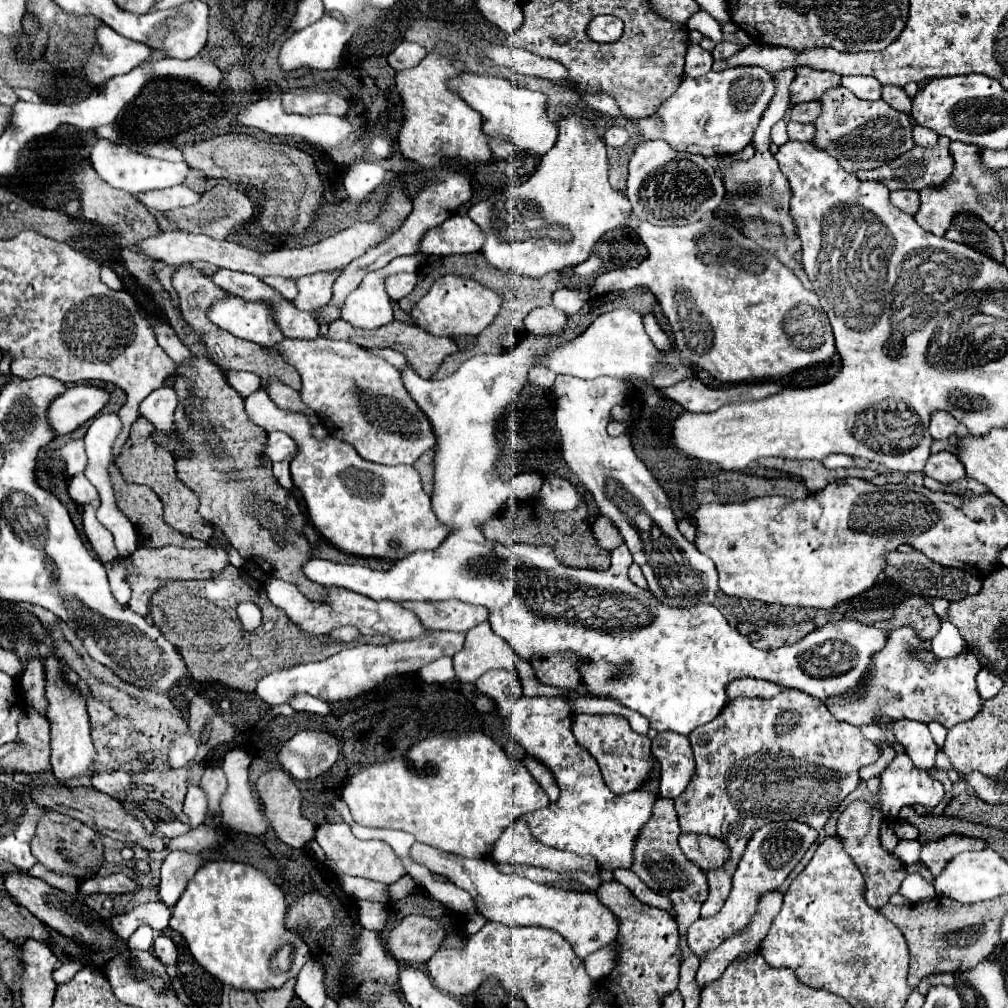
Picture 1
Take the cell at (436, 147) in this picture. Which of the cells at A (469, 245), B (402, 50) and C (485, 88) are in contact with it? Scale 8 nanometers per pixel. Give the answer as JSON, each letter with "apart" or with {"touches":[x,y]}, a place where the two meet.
{"A":{"touches":[432,228]},"B":{"touches":[415,65]},"C":{"touches":[467,103]}}

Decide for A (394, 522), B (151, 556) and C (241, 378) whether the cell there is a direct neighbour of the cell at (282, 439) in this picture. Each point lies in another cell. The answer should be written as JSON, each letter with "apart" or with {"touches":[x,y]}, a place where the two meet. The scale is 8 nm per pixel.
{"A":{"touches":[290,437]},"B":"apart","C":"apart"}

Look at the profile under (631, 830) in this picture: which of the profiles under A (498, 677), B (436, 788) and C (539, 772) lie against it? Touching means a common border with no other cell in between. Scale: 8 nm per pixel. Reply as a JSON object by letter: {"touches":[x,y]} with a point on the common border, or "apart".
{"A":{"touches":[511,706]},"B":{"touches":[536,810]},"C":{"touches":[551,772]}}

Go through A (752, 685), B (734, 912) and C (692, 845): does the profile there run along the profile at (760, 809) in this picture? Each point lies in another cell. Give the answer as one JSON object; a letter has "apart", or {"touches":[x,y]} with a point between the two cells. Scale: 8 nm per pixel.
{"A":{"touches":[757,696]},"B":{"touches":[732,875]},"C":{"touches":[717,838]}}

